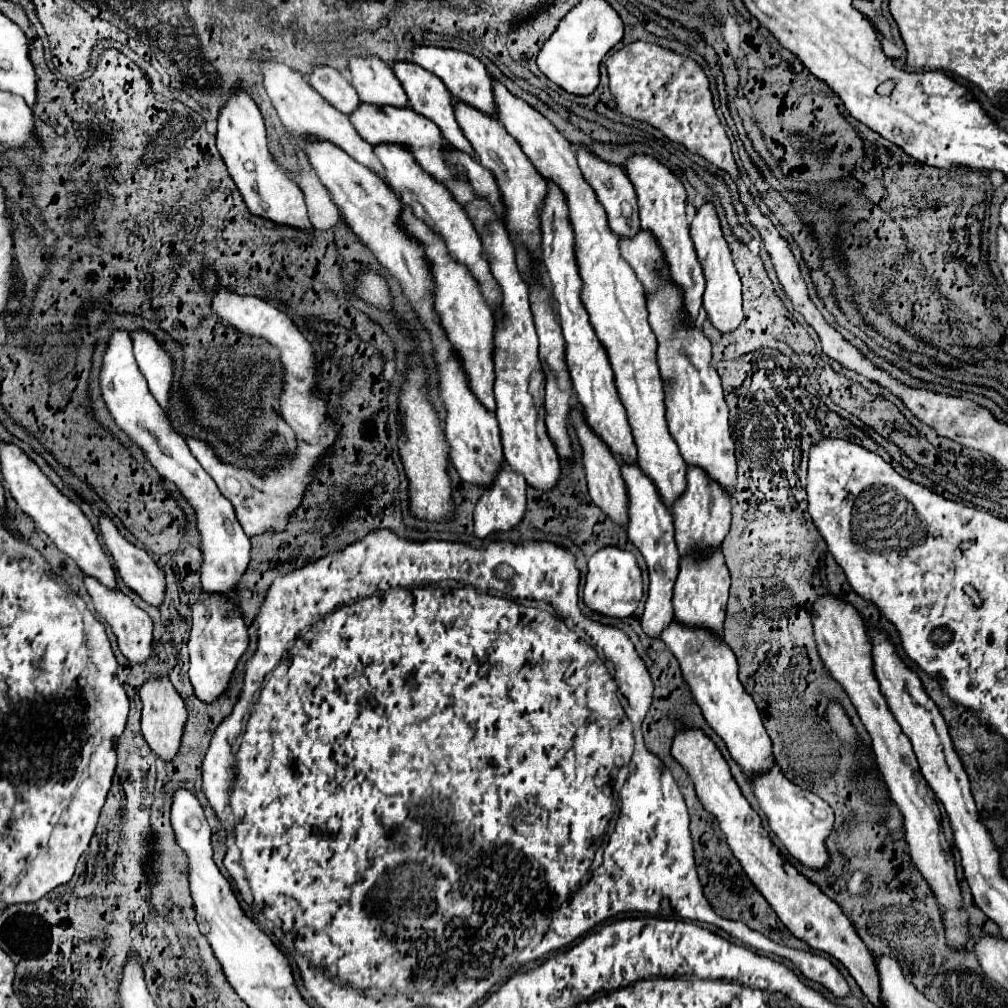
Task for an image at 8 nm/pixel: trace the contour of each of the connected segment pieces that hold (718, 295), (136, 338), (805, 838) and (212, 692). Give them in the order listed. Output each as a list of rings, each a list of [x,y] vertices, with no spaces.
[[[703,204],[699,208],[699,212],[693,218],[691,224],[691,240],[697,252],[697,258],[703,266],[703,274],[705,274],[705,294],[703,294],[703,308],[707,312],[707,318],[711,320],[711,324],[723,332],[729,334],[733,330],[739,328],[741,320],[743,320],[743,308],[741,308],[741,280],[737,276],[735,264],[731,260],[731,250],[721,234],[721,226],[719,226],[719,218],[717,212],[713,208],[713,204]]]
[[[143,330],[133,334],[133,354],[143,372],[151,394],[159,402],[159,406],[169,408],[169,390],[173,378],[173,366],[167,352],[159,346],[159,342]]]
[[[777,764],[773,766],[773,770],[767,776],[753,778],[751,788],[755,792],[759,806],[767,814],[769,828],[777,834],[777,838],[783,842],[783,846],[789,850],[789,854],[811,870],[827,868],[831,864],[831,856],[827,852],[825,838],[831,834],[831,828],[833,828],[831,806],[825,800],[821,800],[819,796],[815,796],[807,790],[801,790],[799,786],[789,782]]]
[[[209,596],[205,604],[197,602],[193,606],[193,628],[189,638],[189,656],[191,656],[189,678],[201,702],[211,704],[227,690],[229,680],[237,668],[237,662],[245,654],[247,646],[249,634],[233,602],[229,602],[223,596]]]

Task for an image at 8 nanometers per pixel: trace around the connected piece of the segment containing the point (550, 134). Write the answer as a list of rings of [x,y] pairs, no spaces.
[[[501,82],[497,86],[497,120],[519,142],[525,156],[535,170],[553,182],[565,196],[569,206],[569,222],[575,232],[575,260],[581,276],[581,302],[589,314],[589,322],[607,350],[611,368],[615,372],[615,384],[619,398],[627,410],[627,420],[633,428],[633,438],[639,450],[639,468],[657,486],[661,502],[671,508],[687,488],[687,466],[679,454],[675,440],[669,434],[665,420],[665,394],[657,366],[657,338],[647,322],[647,298],[643,284],[637,280],[631,266],[621,258],[619,238],[609,234],[605,212],[593,198],[581,170],[577,170],[577,158],[571,144],[557,132],[557,128],[525,100],[513,96]]]

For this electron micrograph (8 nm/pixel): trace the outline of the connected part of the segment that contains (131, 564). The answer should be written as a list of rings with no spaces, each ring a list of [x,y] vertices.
[[[99,514],[99,524],[101,524],[105,544],[117,564],[117,570],[123,582],[135,594],[139,594],[141,600],[159,608],[165,598],[163,570],[155,564],[155,560],[145,550],[129,544],[105,514]]]

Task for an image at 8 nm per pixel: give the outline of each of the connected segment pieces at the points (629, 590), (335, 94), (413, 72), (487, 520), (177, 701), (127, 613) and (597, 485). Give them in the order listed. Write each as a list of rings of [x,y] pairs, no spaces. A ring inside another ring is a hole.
[[[607,546],[591,556],[589,572],[587,572],[585,588],[583,588],[583,602],[591,612],[625,620],[625,618],[633,616],[641,598],[643,598],[641,570],[631,552],[615,548],[615,546]]]
[[[317,66],[309,76],[309,84],[339,112],[351,114],[359,108],[359,96],[345,76],[329,66]]]
[[[399,62],[399,64],[393,66],[393,72],[397,74],[401,86],[405,88],[405,92],[407,92],[407,96],[409,96],[409,106],[411,106],[417,114],[421,114],[421,116],[429,118],[431,122],[435,122],[435,124],[439,126],[439,130],[443,132],[443,136],[445,136],[457,150],[461,150],[461,152],[465,152],[465,154],[471,154],[471,156],[477,160],[475,150],[471,148],[469,140],[463,136],[463,132],[461,132],[461,128],[459,128],[457,120],[455,120],[453,96],[449,94],[449,90],[445,90],[445,86],[441,86],[441,80],[439,80],[435,74],[429,74],[427,70],[421,70],[421,66],[417,66],[417,64],[413,64],[413,62]]]
[[[505,464],[497,482],[481,494],[475,506],[475,538],[485,540],[491,534],[513,530],[525,516],[525,490],[525,478]]]
[[[159,678],[159,680],[149,680],[141,688],[141,702],[143,702],[143,716],[141,716],[141,732],[149,744],[149,748],[165,762],[173,760],[179,746],[181,746],[181,736],[183,728],[187,722],[187,710],[183,706],[181,696],[169,682],[169,678]]]
[[[85,578],[85,586],[93,598],[95,610],[105,618],[105,622],[111,626],[113,634],[117,636],[117,644],[119,644],[119,650],[123,652],[123,656],[133,664],[147,664],[151,654],[153,654],[153,650],[151,650],[153,624],[151,624],[151,618],[147,616],[147,612],[137,608],[133,604],[133,600],[129,596],[125,596],[121,590],[105,590],[93,578]]]
[[[573,408],[571,414],[571,424],[575,426],[575,432],[579,436],[579,442],[583,446],[583,466],[587,472],[587,484],[589,484],[589,496],[593,500],[595,506],[599,506],[613,524],[627,528],[629,522],[629,496],[627,496],[627,486],[623,482],[621,476],[621,464],[613,458],[613,454],[609,454],[609,448],[603,446],[601,440],[597,440],[597,436],[585,426],[583,414],[579,408]]]

